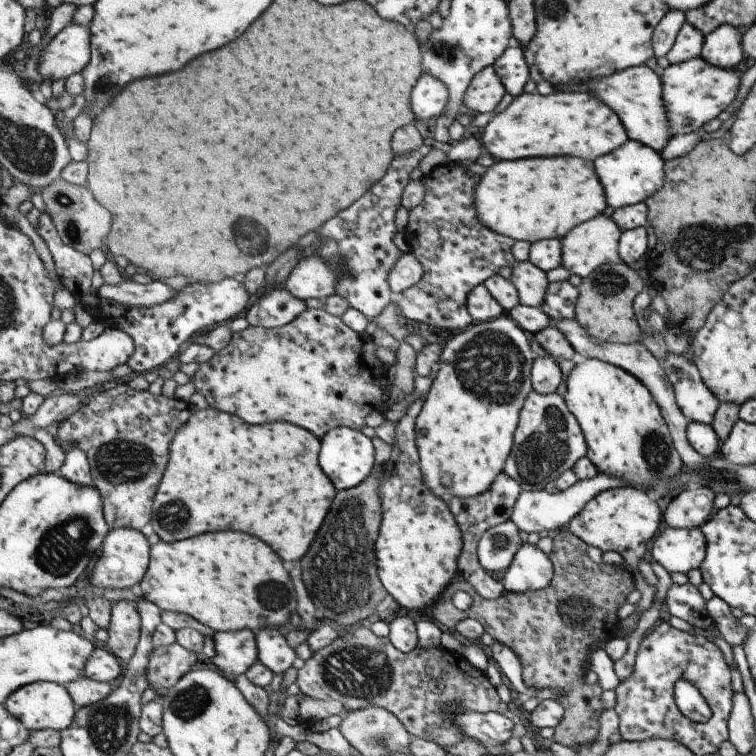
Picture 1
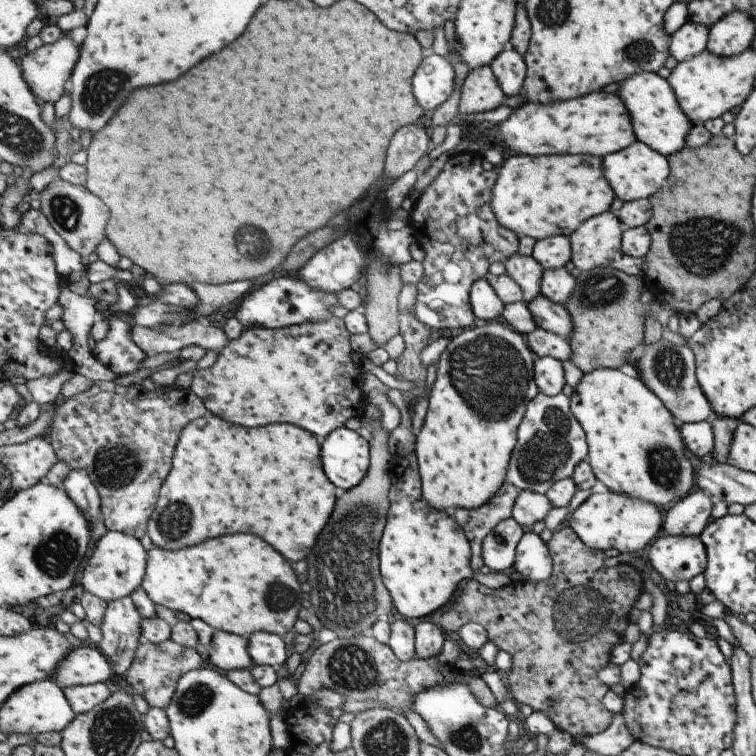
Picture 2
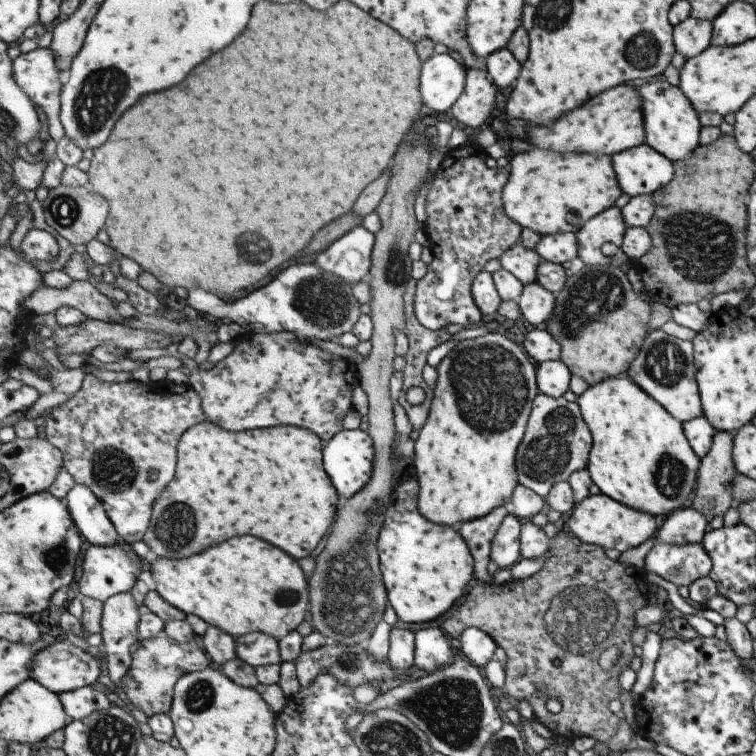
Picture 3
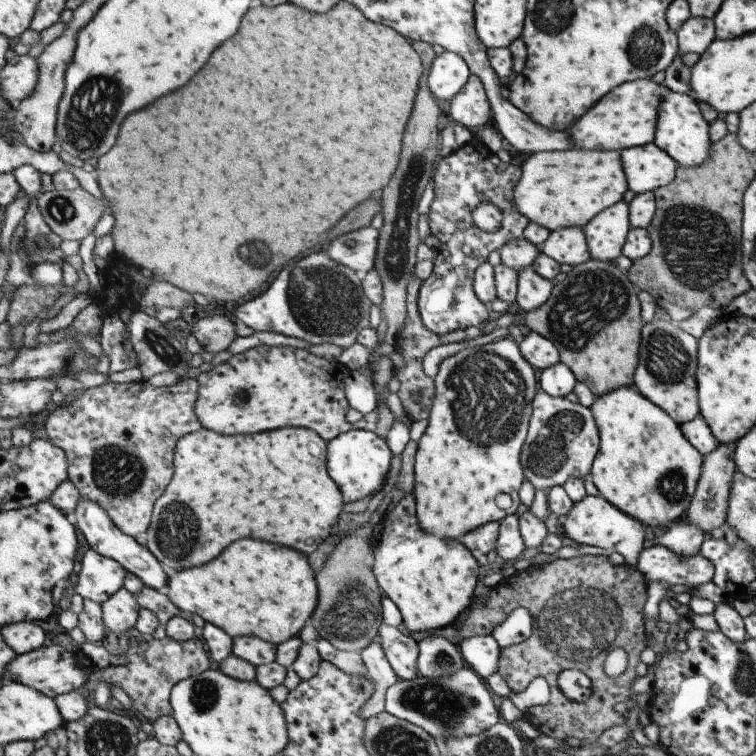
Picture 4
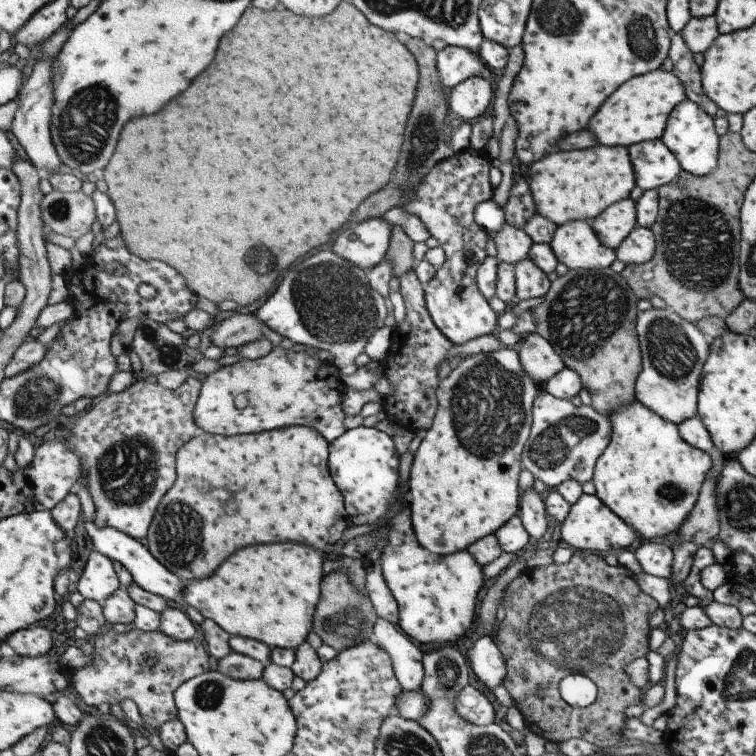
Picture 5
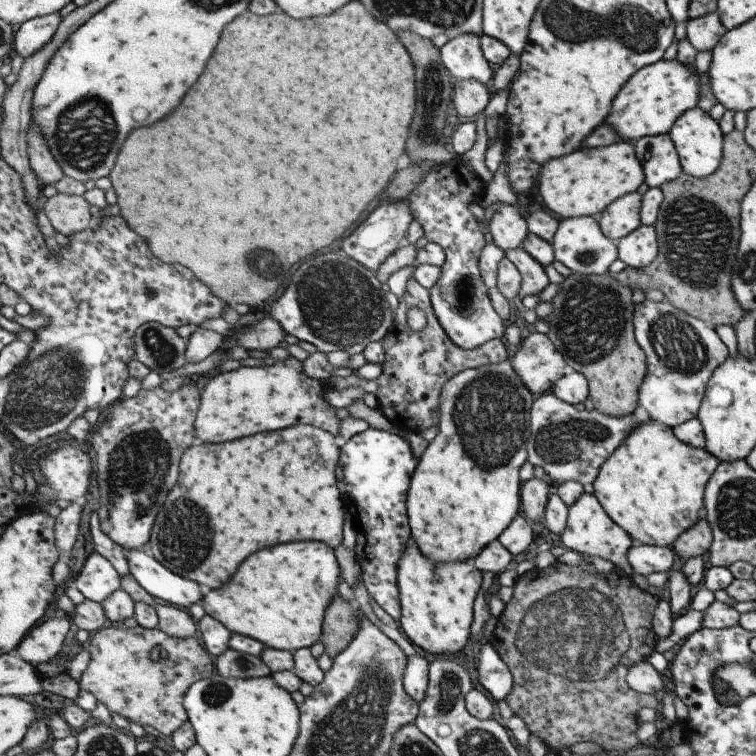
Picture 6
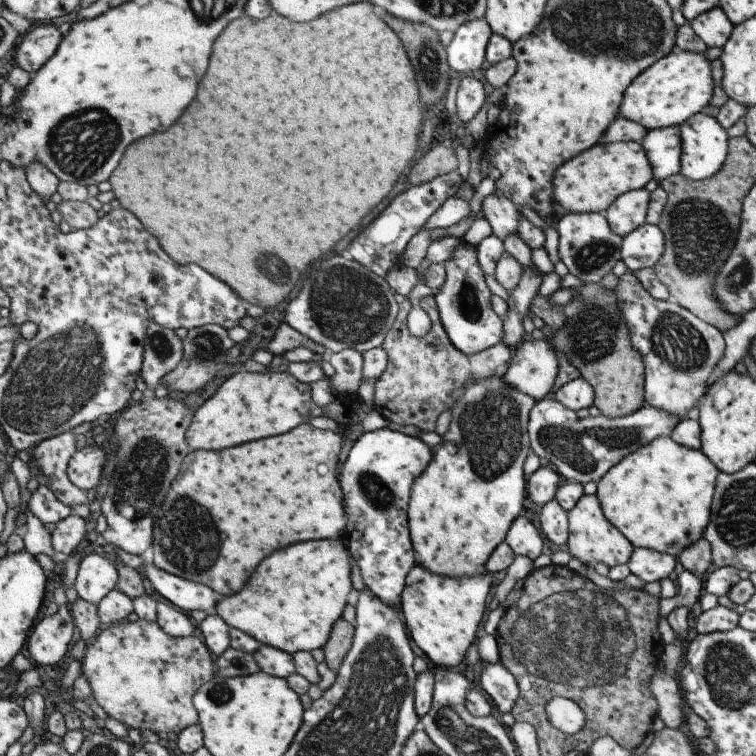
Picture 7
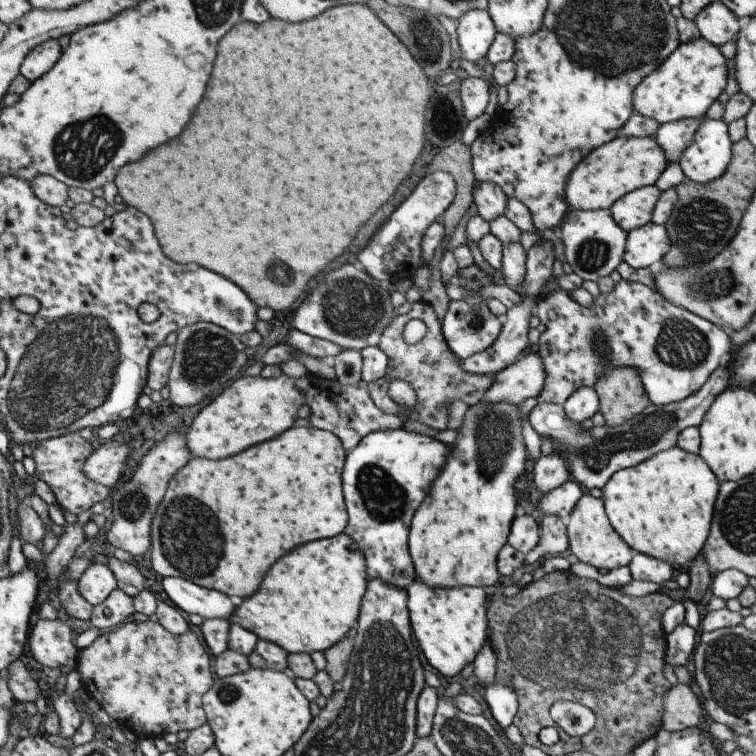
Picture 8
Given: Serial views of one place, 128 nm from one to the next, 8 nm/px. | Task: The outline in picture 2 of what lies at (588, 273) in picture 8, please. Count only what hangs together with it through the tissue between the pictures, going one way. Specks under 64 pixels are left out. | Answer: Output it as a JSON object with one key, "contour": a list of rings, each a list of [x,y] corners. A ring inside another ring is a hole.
{"contour":[[[557,235],[538,241],[532,255],[544,269],[551,269],[567,266],[573,254],[570,236]]]}

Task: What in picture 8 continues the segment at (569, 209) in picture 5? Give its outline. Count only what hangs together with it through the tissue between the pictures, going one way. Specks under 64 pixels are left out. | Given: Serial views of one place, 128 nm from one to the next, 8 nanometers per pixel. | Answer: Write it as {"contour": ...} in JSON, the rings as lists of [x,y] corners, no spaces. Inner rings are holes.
{"contour":[[[621,136],[586,156],[567,183],[566,198],[571,209],[591,211],[610,209],[631,190],[651,186],[665,168],[665,152],[655,136]]]}

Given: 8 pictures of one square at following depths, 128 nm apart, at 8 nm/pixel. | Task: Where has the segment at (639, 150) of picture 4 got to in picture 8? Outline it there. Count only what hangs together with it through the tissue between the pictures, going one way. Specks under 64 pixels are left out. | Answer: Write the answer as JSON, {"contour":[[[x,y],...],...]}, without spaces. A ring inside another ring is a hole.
{"contour":[[[683,118],[675,122],[661,123],[655,132],[655,140],[662,146],[663,152],[671,156],[671,162],[675,162],[682,156],[683,150],[691,144],[695,130],[703,122],[702,118]]]}

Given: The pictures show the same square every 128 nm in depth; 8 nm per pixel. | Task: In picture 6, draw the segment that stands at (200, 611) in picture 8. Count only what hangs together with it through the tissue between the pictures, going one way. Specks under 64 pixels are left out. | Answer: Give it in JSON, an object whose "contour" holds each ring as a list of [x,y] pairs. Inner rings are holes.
{"contour":[[[128,550],[130,572],[139,584],[155,598],[161,598],[169,604],[181,608],[190,608],[193,604],[201,605],[205,594],[197,581],[179,576],[166,565],[162,565],[154,555],[141,550]]]}

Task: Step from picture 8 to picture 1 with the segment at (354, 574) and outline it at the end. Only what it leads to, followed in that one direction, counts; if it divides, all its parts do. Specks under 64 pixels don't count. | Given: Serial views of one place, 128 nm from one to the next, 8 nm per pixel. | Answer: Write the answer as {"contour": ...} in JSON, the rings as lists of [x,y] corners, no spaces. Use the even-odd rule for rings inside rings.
{"contour":[[[245,532],[205,533],[172,543],[159,540],[151,548],[150,567],[140,582],[143,597],[163,611],[185,613],[216,631],[259,631],[285,627],[291,614],[297,610],[297,590],[282,557],[273,550],[263,540]]]}

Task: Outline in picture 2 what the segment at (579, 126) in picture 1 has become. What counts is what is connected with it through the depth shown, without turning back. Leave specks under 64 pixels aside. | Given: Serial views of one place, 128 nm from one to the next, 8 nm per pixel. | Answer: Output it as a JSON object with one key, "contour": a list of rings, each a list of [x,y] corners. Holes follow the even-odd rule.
{"contour":[[[597,91],[581,98],[559,100],[553,104],[526,102],[509,116],[507,122],[486,132],[484,139],[491,143],[500,140],[507,149],[529,156],[581,154],[601,158],[622,151],[637,140],[630,112],[617,91]]]}

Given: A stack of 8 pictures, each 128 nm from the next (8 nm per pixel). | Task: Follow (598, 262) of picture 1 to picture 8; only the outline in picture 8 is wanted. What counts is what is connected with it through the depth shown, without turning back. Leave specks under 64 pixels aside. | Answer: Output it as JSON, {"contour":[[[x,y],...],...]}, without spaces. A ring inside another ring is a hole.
{"contour":[[[655,185],[635,189],[633,192],[623,195],[610,208],[611,214],[621,225],[621,228],[629,234],[634,228],[642,227],[650,222],[654,207],[661,194],[662,192]]]}

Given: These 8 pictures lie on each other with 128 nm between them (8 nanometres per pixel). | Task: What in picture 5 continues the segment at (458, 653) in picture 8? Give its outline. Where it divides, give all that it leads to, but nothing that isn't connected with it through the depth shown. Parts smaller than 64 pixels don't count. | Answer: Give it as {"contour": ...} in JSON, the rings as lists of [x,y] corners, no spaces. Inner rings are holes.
{"contour":[[[400,506],[391,530],[385,529],[389,532],[389,542],[383,550],[383,574],[386,577],[387,584],[390,585],[391,592],[398,600],[400,608],[400,622],[398,624],[411,638],[423,642],[423,644],[455,642],[469,630],[469,626],[475,620],[477,600],[480,597],[479,592],[481,592],[483,582],[485,582],[483,568],[469,551],[463,551],[461,554],[455,552],[454,555],[439,556],[439,554],[427,550],[415,534],[415,527],[411,522],[411,507],[403,508]]]}

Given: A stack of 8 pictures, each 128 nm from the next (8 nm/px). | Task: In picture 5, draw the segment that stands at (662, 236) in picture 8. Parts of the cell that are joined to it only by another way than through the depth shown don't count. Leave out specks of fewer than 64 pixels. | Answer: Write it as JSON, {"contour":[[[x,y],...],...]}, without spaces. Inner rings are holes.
{"contour":[[[635,226],[616,250],[617,258],[625,265],[640,265],[653,258],[656,247],[653,230]]]}

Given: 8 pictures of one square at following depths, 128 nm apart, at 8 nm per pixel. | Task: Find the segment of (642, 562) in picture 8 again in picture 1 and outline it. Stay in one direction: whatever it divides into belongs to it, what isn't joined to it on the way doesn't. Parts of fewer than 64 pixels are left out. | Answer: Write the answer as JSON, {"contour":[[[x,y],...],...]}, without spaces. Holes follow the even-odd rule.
{"contour":[[[664,526],[651,542],[651,557],[669,574],[687,574],[703,562],[705,539],[697,528],[680,529]]]}

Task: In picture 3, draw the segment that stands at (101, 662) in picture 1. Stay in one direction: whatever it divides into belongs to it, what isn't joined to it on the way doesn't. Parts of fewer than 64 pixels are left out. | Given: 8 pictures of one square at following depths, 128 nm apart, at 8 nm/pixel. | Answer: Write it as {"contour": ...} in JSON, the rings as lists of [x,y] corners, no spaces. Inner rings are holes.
{"contour":[[[68,640],[56,641],[39,652],[31,666],[31,680],[51,689],[55,694],[63,694],[81,687],[91,686],[95,682],[105,680],[105,670],[99,659],[92,656],[80,643]]]}

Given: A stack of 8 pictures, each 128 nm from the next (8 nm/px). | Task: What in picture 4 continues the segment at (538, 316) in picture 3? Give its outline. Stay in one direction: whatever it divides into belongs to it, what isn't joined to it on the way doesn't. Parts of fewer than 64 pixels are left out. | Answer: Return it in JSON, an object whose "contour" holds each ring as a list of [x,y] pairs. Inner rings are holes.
{"contour":[[[533,266],[525,268],[519,272],[516,308],[525,312],[533,312],[533,310],[541,308],[551,298],[553,288],[555,288],[555,284],[551,280],[543,278],[541,274],[537,274]]]}

